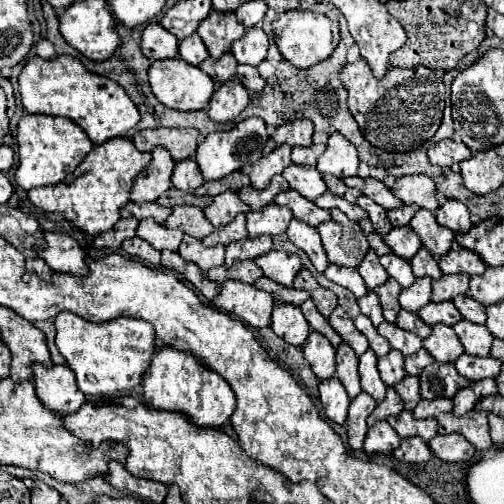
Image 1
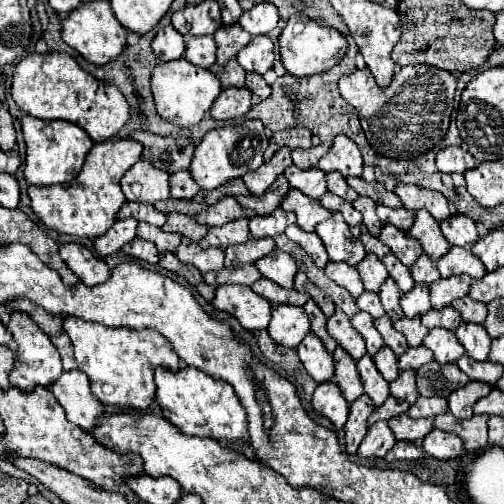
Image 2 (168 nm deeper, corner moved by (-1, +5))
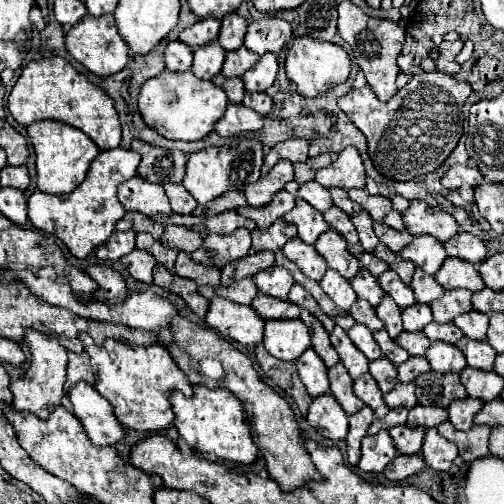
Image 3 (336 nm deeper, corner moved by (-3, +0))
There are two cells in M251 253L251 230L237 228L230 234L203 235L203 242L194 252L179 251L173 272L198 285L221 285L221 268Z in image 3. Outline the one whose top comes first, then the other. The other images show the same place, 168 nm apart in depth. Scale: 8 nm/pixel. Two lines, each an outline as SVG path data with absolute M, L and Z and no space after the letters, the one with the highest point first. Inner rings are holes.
M240 227L230 234L203 235L202 245L190 256L192 261L221 269L228 262L239 260L250 253L251 230Z
M179 251L173 268L179 276L189 278L198 285L221 285L221 269L216 266L206 266L191 260L190 254Z

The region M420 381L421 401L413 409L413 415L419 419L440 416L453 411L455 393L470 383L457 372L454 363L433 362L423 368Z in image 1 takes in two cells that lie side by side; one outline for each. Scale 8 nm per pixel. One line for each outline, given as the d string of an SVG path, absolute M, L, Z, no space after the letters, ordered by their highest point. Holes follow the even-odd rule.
M433 362L428 367L423 368L420 381L420 396L422 399L432 398L452 398L461 388L466 388L470 383L457 372L454 363Z
M432 398L431 400L421 399L415 409L413 409L413 415L419 419L431 418L440 416L447 412L453 411L453 399L452 398Z

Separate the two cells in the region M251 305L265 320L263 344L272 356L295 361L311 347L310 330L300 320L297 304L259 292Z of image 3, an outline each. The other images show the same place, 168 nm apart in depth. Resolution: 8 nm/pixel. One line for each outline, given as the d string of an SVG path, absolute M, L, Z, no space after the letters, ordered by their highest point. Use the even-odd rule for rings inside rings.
M259 292L251 302L252 308L266 320L296 319L300 317L301 308L287 299L277 299L274 296Z
M299 317L266 320L263 344L272 356L295 361L311 347L310 330Z

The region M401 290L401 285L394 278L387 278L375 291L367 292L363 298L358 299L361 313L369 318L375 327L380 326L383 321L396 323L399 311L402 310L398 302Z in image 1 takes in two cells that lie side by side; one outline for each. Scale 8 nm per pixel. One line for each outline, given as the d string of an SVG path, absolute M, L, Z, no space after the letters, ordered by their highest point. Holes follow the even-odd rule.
M387 278L384 284L375 289L375 294L379 297L379 301L383 311L384 321L396 323L399 311L402 310L398 299L402 287L394 278Z
M374 291L367 292L363 298L358 299L358 305L361 309L361 313L363 313L366 318L369 318L375 327L383 323L384 317L382 307L379 297Z

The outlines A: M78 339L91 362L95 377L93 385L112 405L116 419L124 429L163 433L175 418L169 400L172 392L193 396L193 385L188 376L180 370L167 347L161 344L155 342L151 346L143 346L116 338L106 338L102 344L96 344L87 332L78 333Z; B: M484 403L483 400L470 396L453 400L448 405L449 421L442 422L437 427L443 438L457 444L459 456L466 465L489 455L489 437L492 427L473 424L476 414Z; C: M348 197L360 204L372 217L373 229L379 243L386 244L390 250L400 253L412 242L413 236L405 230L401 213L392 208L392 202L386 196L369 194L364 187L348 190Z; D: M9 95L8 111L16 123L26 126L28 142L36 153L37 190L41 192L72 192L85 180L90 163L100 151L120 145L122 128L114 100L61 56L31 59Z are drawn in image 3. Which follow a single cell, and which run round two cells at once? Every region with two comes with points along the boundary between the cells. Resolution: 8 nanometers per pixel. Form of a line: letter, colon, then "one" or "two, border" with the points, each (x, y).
A: one
B: two, border (448, 421), (461, 430), (465, 430), (473, 424)
C: two, border (373, 221), (377, 220), (395, 229), (404, 230)
D: two, border (26, 127), (33, 121), (41, 119), (63, 121), (83, 131), (101, 150)

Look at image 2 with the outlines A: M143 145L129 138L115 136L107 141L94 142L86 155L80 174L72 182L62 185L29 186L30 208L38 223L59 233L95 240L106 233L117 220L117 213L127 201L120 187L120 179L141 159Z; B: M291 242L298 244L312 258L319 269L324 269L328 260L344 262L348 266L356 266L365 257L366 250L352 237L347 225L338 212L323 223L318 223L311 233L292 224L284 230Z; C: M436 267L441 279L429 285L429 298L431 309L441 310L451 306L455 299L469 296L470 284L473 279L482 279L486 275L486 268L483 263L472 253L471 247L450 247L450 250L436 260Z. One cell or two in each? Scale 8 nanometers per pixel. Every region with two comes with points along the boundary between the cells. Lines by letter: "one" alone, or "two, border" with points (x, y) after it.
A: one
B: two, border (313, 231), (321, 241), (329, 259)
C: two, border (441, 278), (463, 273), (473, 278)

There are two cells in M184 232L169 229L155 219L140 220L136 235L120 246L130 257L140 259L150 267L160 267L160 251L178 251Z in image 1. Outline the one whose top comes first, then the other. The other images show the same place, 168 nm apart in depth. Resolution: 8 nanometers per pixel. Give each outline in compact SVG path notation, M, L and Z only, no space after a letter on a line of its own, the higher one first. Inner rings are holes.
M144 218L139 221L136 236L146 240L159 251L178 251L184 232L166 228L164 224L158 224L155 219Z
M132 236L128 240L125 240L120 246L130 257L134 259L140 259L150 265L150 267L160 267L160 251L153 248L149 242L142 240L139 236Z

